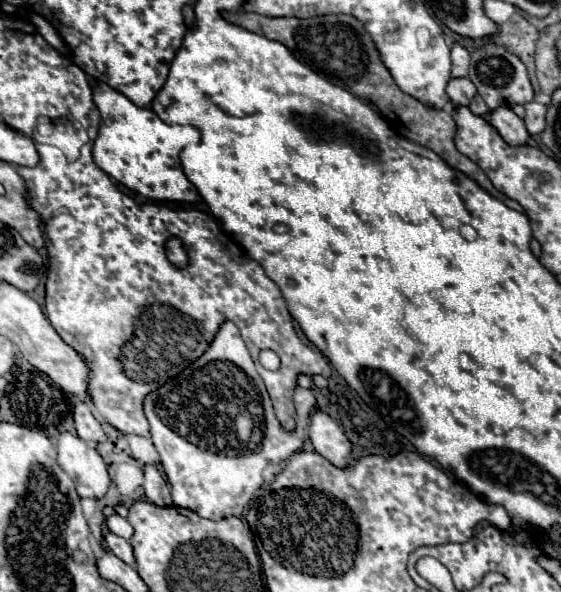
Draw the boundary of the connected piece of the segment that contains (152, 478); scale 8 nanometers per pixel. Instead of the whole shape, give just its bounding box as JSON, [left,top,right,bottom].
[143,466,173,506]

